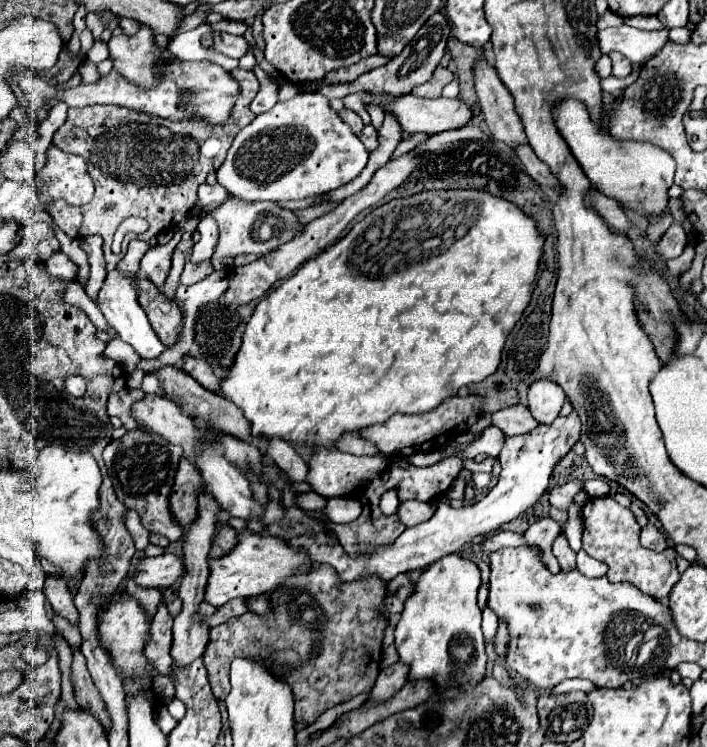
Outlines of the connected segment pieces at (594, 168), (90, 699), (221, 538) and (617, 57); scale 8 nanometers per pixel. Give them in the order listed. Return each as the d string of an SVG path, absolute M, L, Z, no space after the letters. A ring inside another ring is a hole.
M562 100L554 108L554 120L560 134L568 142L574 158L592 180L592 184L606 196L616 198L622 204L638 210L644 216L660 214L666 208L666 190L672 186L674 158L648 142L620 142L592 124L588 110L578 100Z
M72 648L72 686L74 686L74 696L76 696L78 706L90 708L94 712L94 716L108 730L110 728L110 720L108 720L108 714L106 714L106 708L104 708L104 702L102 702L102 698L100 698L90 674L88 674L88 668L86 668L82 652L74 650L74 648Z
M224 526L212 540L212 550L210 550L210 558L222 558L226 556L226 552L230 552L232 548L236 548L238 544L238 532L232 526Z
M610 52L608 56L610 56L610 60L612 60L612 76L616 76L616 78L626 78L626 76L630 74L630 70L632 70L630 60L626 60L626 58L624 58L622 54L618 54L618 52Z

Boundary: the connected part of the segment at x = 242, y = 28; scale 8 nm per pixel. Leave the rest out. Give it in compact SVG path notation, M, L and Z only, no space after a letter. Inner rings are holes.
M220 20L218 24L214 24L214 30L224 30L224 32L232 32L232 34L240 34L244 36L248 30L246 22L234 22L234 20Z

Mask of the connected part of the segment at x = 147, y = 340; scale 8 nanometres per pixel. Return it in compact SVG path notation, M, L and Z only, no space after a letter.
M118 268L110 270L104 278L104 286L98 292L98 308L102 310L106 321L116 332L118 336L128 342L140 358L158 358L160 352L166 350L166 346L158 340L156 332L150 328L146 312L142 312L142 306L138 304L138 272L122 272Z

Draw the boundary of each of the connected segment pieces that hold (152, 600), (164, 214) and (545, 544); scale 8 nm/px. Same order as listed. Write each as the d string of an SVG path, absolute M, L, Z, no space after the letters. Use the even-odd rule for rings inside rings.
M132 577L127 578L126 589L129 594L136 596L138 602L144 602L144 608L150 612L150 618L152 618L154 612L156 612L158 602L162 598L162 592L156 590L156 588L142 588L134 582Z
M236 68L230 74L240 82L242 92L234 106L232 118L222 128L214 128L202 120L172 122L160 116L146 116L146 112L130 112L130 108L114 108L108 104L70 108L68 120L58 128L52 144L86 160L96 192L86 206L64 206L64 202L54 200L50 206L50 216L54 222L74 238L100 234L104 238L102 250L108 268L114 268L124 258L124 254L114 254L110 250L112 236L124 218L140 216L148 220L150 228L142 234L142 240L150 240L164 230L176 228L194 208L198 186L204 184L206 176L216 172L224 162L234 136L256 118L256 114L250 110L250 102L258 92L254 72ZM74 124L86 128L88 138L74 138L70 134Z
M542 518L542 520L534 522L534 524L530 524L530 528L522 534L526 544L536 544L536 546L543 549L544 556L547 558L547 568L552 574L557 574L561 570L551 548L552 538L558 536L560 532L562 532L562 528L552 518ZM546 524L550 524L550 528Z

